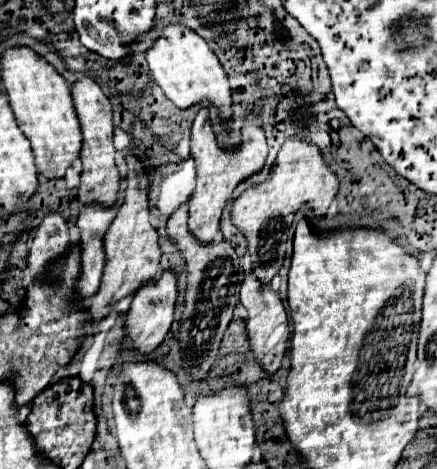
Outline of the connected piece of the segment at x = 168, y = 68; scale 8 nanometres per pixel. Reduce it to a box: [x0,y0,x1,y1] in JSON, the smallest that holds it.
[145,24,231,118]

